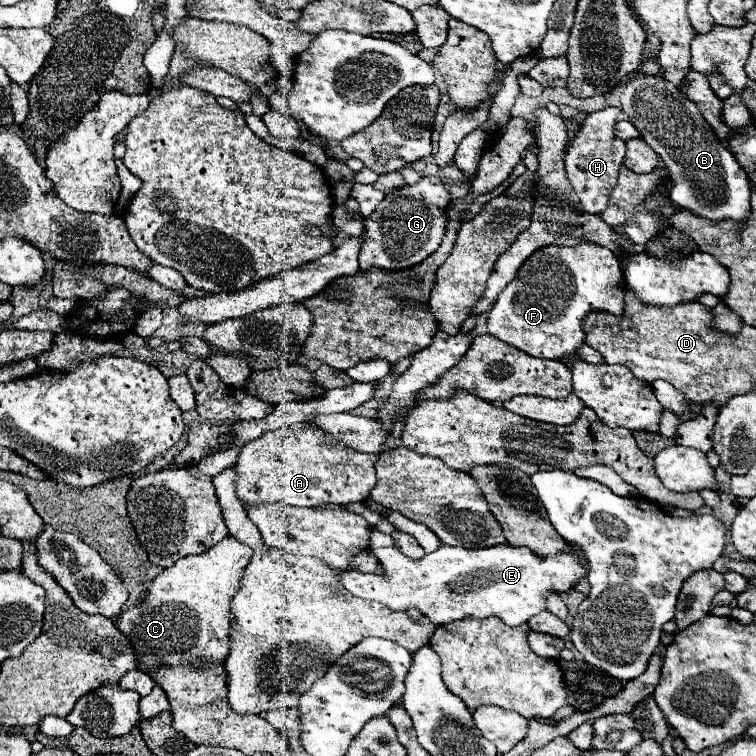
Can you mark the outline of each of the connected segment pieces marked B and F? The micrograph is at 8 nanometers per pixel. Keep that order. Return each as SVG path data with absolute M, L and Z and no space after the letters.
M644 74L624 86L620 102L622 112L636 126L636 130L640 130L640 138L662 158L670 170L670 200L674 206L714 222L744 222L750 216L748 176L728 148L720 144L698 106L684 94L682 88L672 86L660 74Z
M582 242L576 248L558 248L558 246L546 246L536 250L518 270L516 278L504 288L504 292L498 296L496 304L488 312L486 326L488 334L496 336L498 340L530 354L536 358L560 358L564 354L572 354L578 346L584 344L584 330L582 330L582 318L588 312L604 310L610 314L620 316L624 310L624 274L620 268L620 262L616 256L598 244Z

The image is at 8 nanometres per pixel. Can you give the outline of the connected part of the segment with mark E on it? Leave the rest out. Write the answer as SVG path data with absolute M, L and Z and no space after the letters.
M442 544L436 552L426 554L422 560L410 560L396 548L380 548L372 550L378 562L384 566L386 576L376 576L376 574L364 574L356 570L348 570L340 574L340 584L354 596L358 598L368 598L368 600L378 600L392 610L406 610L410 606L416 606L424 616L428 616L432 622L440 624L450 624L456 620L464 618L490 618L496 616L500 618L506 626L520 626L528 622L532 616L540 614L546 610L546 596L550 592L562 594L570 592L576 584L580 584L586 574L588 574L588 564L584 558L584 550L580 546L570 544L570 550L550 554L550 556L540 556L526 546L510 546L510 544L500 544L500 546L490 546L490 548L460 548L460 546L446 546Z

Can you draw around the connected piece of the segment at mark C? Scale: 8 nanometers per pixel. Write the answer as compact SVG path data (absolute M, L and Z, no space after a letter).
M226 536L200 556L180 558L180 562L164 568L148 584L144 598L114 620L114 626L128 638L132 650L138 654L140 670L156 672L162 666L198 666L196 662L226 660L234 626L230 602L240 590L240 580L252 554L254 550L250 546Z

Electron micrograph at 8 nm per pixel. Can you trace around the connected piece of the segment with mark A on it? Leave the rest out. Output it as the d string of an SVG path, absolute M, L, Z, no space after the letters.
M280 428L262 434L260 438L248 442L236 460L236 496L242 504L274 504L284 502L290 506L324 506L324 504L348 504L348 502L364 502L368 492L376 486L376 460L378 454L364 454L336 442L332 434L324 430L294 430Z

